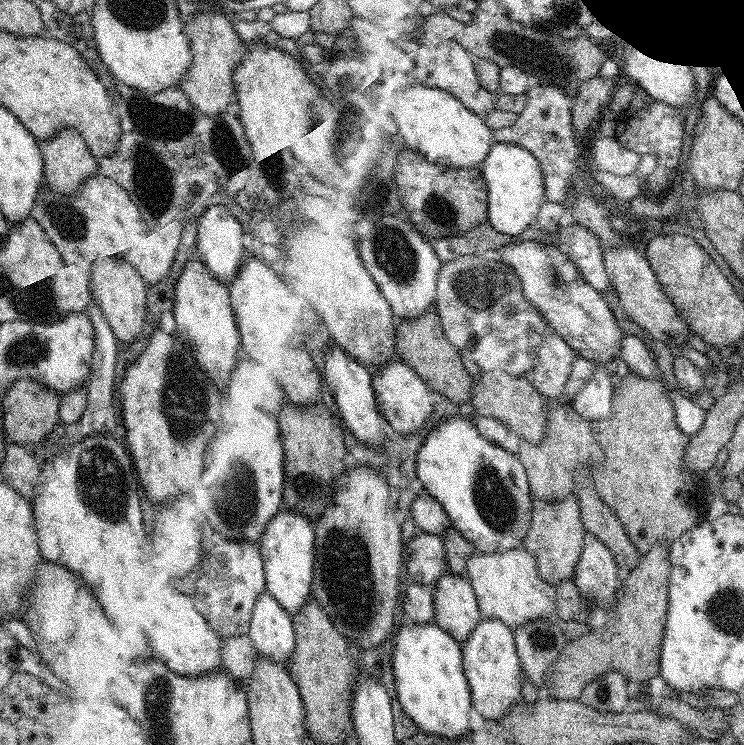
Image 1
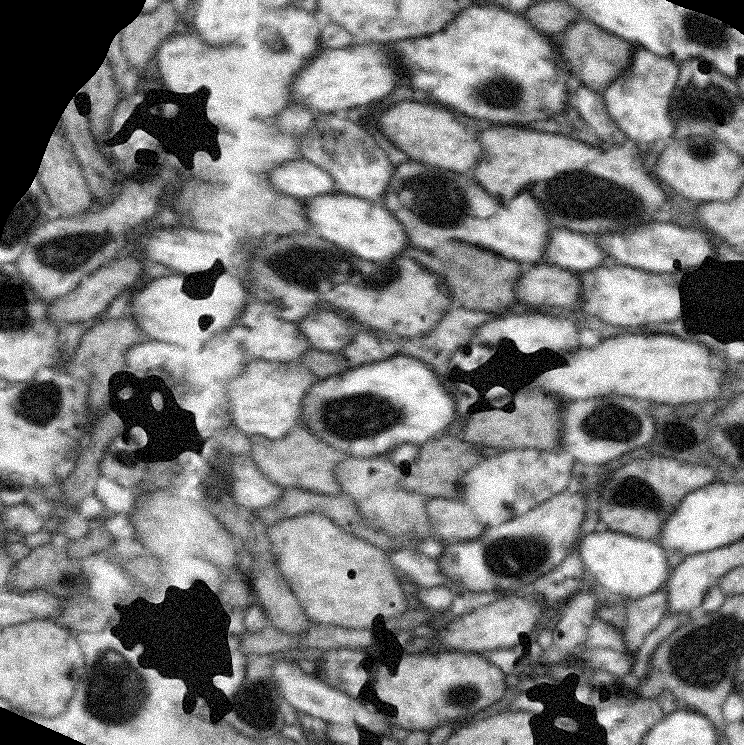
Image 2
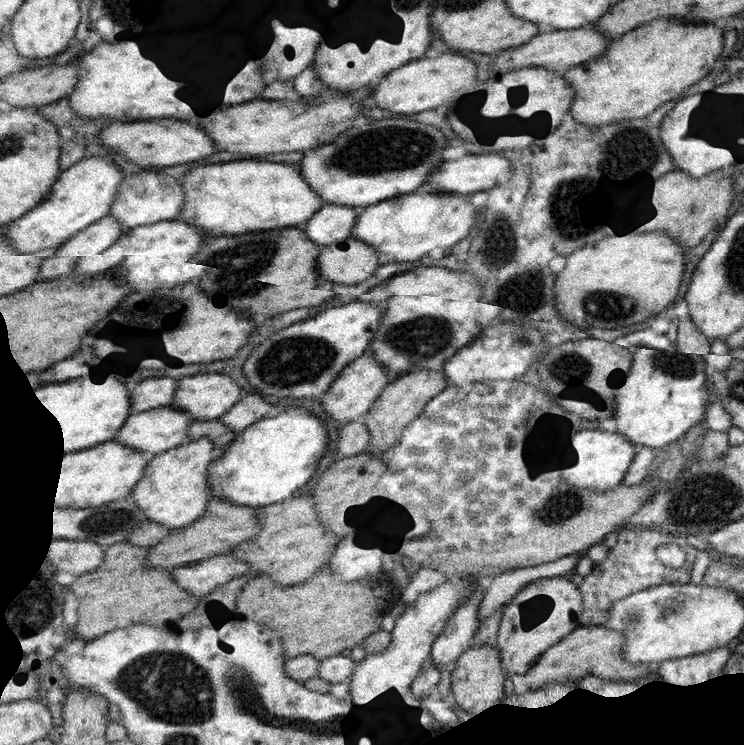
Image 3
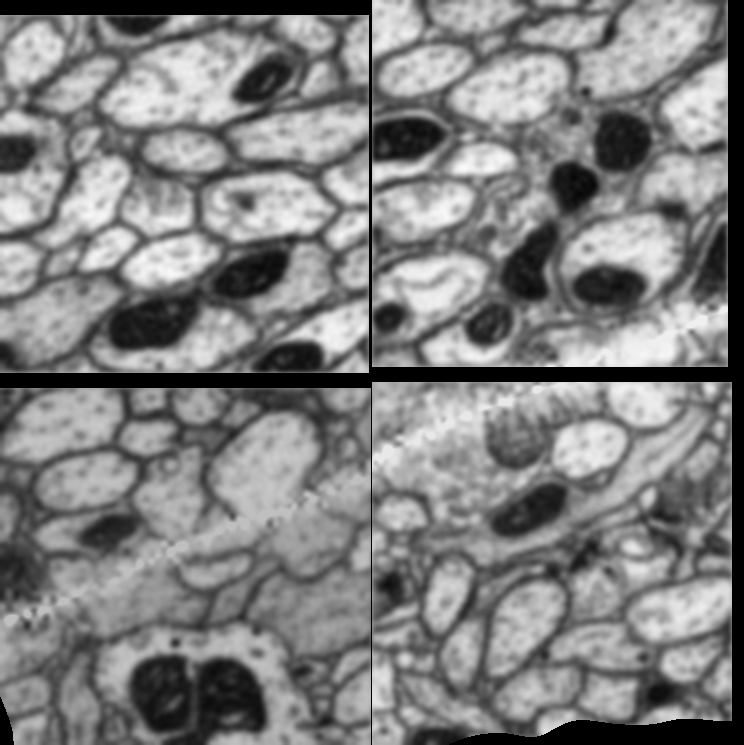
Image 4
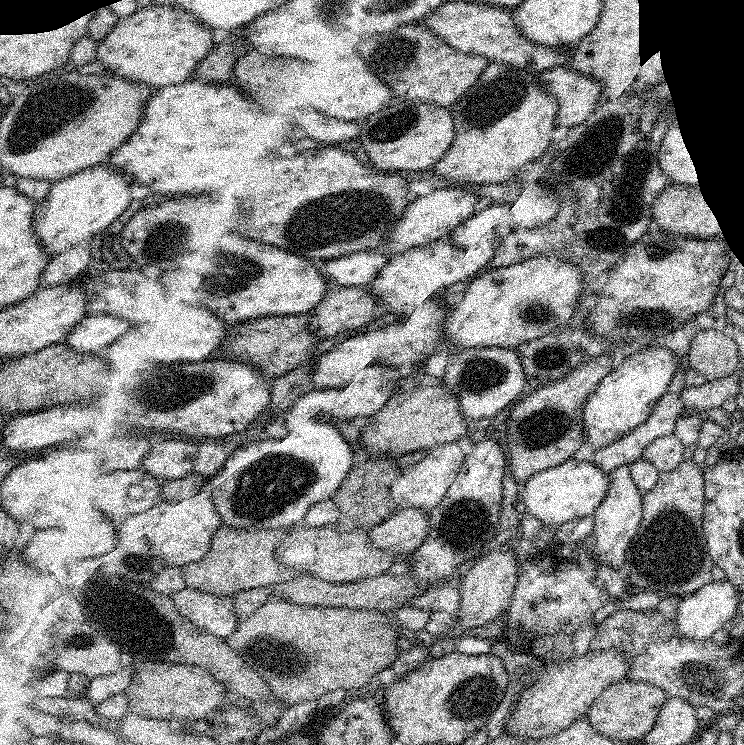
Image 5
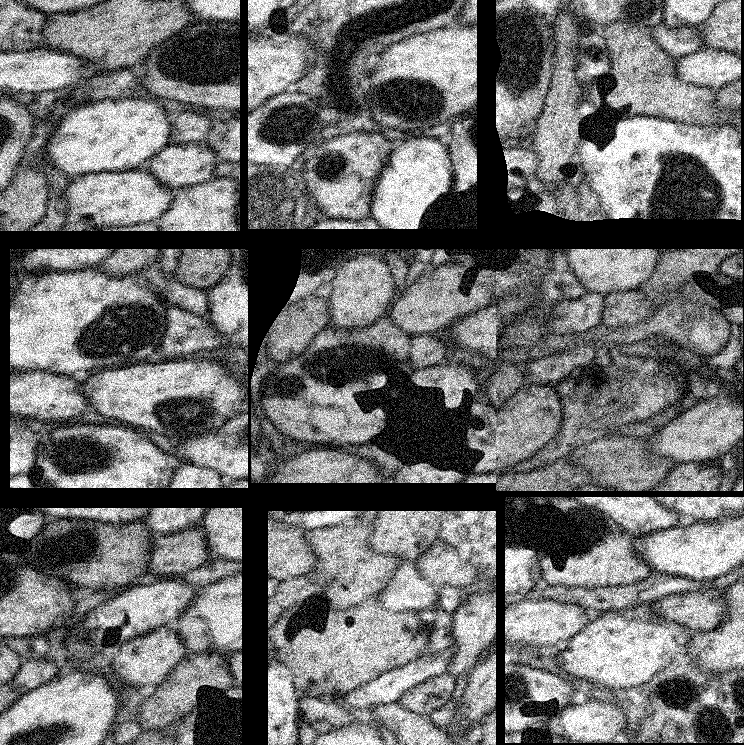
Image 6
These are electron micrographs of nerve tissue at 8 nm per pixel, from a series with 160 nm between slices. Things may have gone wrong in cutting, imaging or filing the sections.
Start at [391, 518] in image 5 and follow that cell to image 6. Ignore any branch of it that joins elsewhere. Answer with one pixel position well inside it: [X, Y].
[441, 566]

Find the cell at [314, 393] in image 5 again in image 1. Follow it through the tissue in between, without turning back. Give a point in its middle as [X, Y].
[406, 401]

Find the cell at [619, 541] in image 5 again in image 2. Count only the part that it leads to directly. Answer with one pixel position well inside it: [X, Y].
[689, 583]

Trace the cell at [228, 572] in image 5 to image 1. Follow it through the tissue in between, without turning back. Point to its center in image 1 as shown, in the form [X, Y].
[557, 535]

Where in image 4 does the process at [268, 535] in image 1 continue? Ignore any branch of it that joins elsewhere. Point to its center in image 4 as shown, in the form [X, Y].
[158, 264]

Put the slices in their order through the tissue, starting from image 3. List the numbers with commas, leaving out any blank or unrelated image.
3, 4, 6, 1, 2, 5

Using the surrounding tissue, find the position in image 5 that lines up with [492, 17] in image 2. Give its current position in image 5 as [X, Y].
[151, 107]

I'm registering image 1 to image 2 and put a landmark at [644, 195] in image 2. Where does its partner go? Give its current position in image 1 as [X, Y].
[157, 319]

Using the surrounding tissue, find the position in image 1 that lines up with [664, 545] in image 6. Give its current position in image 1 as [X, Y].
[15, 223]

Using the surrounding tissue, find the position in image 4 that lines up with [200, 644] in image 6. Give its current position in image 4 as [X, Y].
[406, 324]

